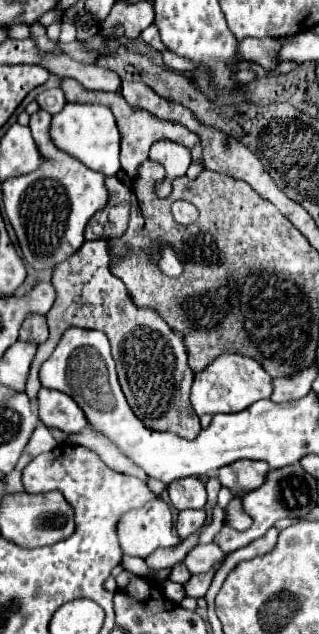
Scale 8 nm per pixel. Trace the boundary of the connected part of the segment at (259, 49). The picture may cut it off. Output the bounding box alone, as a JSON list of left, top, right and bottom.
[237,39,281,69]

